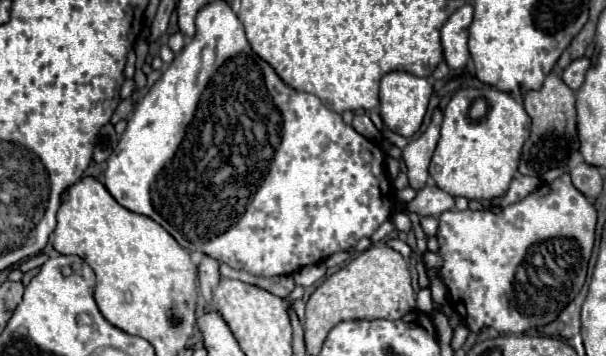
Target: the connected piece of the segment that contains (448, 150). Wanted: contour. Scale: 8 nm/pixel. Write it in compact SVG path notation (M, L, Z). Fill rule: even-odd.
M484 85L480 89L474 89L474 87L458 89L444 109L440 141L430 163L430 177L436 181L436 185L442 191L454 197L494 201L508 191L510 181L518 169L522 145L528 139L528 135L530 135L530 117L524 111L524 107L516 103L508 93L490 85Z

